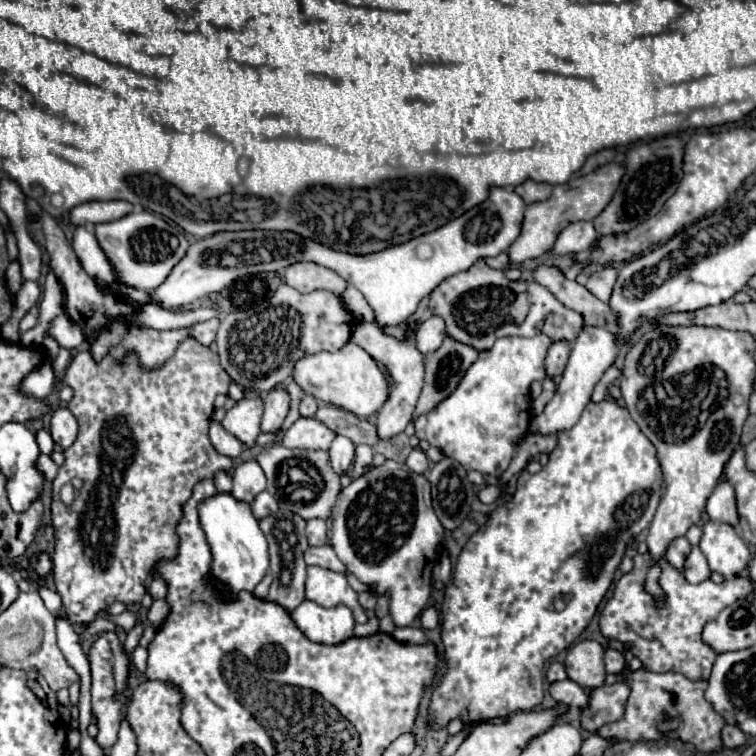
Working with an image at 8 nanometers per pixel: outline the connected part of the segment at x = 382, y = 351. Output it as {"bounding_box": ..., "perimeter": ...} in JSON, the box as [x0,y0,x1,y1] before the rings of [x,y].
{"bounding_box":[349,324,423,440],"perimeter":[[[357,324],[357,328],[353,328],[353,336],[349,338],[349,342],[357,344],[365,352],[369,352],[377,362],[381,362],[387,368],[387,372],[391,376],[391,394],[377,414],[377,434],[381,440],[389,440],[391,436],[401,434],[413,418],[415,402],[417,402],[421,386],[423,386],[423,354],[415,348],[413,340],[401,342],[397,338],[385,336],[373,324]]]}

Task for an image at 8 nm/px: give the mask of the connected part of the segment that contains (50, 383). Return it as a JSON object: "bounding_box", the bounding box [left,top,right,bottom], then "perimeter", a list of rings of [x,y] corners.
{"bounding_box":[21,364,55,398],"perimeter":[[[41,364],[23,382],[21,390],[35,398],[49,398],[55,392],[55,370],[51,364]]]}

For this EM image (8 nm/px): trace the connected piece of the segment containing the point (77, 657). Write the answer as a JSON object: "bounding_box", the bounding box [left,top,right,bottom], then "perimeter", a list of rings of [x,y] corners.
{"bounding_box":[57,616,91,726],"perimeter":[[[57,616],[57,644],[61,652],[65,654],[67,662],[73,666],[73,670],[79,674],[79,684],[81,684],[81,696],[79,696],[79,716],[85,716],[85,724],[89,726],[91,722],[91,672],[89,672],[89,660],[85,658],[79,636],[71,628],[71,624],[63,618]]]}

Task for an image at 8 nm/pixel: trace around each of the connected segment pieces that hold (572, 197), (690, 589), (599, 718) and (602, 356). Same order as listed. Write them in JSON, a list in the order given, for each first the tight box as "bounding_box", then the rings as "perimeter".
[{"bounding_box":[509,164,623,264],"perimeter":[[[605,164],[605,166],[597,168],[595,172],[591,172],[587,176],[581,176],[581,178],[575,178],[575,180],[567,182],[567,184],[555,186],[549,200],[529,204],[525,208],[523,230],[521,230],[519,238],[509,248],[511,264],[521,264],[521,262],[525,262],[529,258],[545,256],[553,248],[555,238],[559,236],[559,232],[565,226],[569,226],[571,222],[577,222],[577,220],[593,220],[609,204],[609,200],[613,198],[613,192],[617,190],[617,186],[621,182],[621,176],[623,176],[621,166]]]},{"bounding_box":[599,554,753,680],"perimeter":[[[637,554],[633,562],[635,568],[617,582],[613,596],[601,610],[599,618],[601,634],[607,640],[619,640],[623,644],[629,644],[633,656],[637,656],[643,662],[643,668],[651,672],[677,672],[687,676],[689,680],[707,680],[717,654],[713,652],[713,648],[703,644],[701,630],[709,620],[715,620],[725,606],[751,594],[753,590],[751,580],[733,578],[725,580],[723,584],[705,580],[699,586],[693,586],[669,562],[661,562],[663,566],[661,586],[667,594],[667,606],[655,608],[653,598],[643,590],[651,558],[649,554]]]},{"bounding_box":[581,682,629,732],"perimeter":[[[625,682],[603,684],[589,694],[589,706],[583,710],[581,726],[585,730],[595,732],[603,724],[611,724],[621,720],[625,712],[625,704],[629,698],[629,686]]]},{"bounding_box":[529,326,619,434],"perimeter":[[[585,326],[583,332],[579,334],[579,338],[575,340],[573,352],[569,356],[569,364],[563,372],[561,384],[557,386],[557,392],[555,392],[553,400],[545,406],[541,416],[537,416],[537,420],[531,422],[529,430],[539,432],[539,434],[555,434],[555,432],[561,432],[561,430],[569,430],[579,420],[585,406],[591,402],[593,388],[597,386],[597,382],[601,380],[605,370],[615,364],[617,356],[619,356],[619,344],[617,344],[615,334],[611,334],[605,328]]]}]

